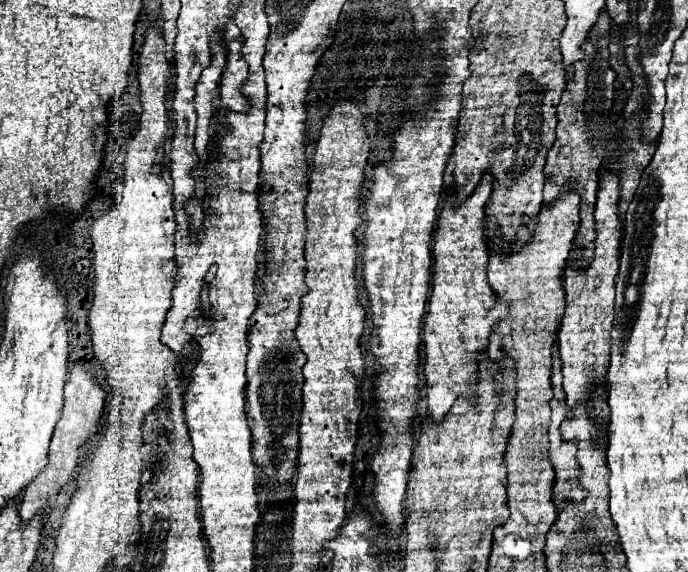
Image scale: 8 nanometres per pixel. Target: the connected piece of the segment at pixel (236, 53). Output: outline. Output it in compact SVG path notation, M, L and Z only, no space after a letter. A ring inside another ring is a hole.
M234 22L228 24L226 42L228 42L228 62L220 80L220 106L242 112L248 108L248 102L242 96L242 84L246 82L246 76L248 76L248 64L242 58L242 52L240 52L242 38Z

